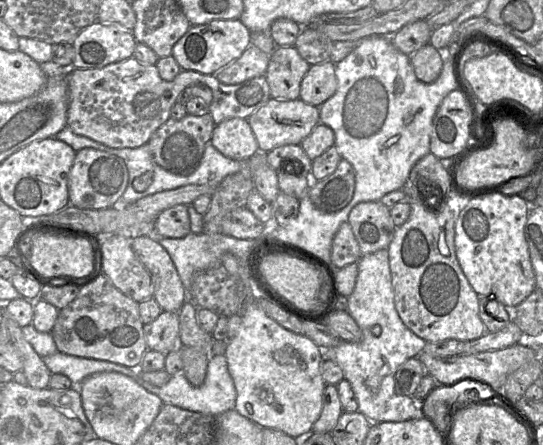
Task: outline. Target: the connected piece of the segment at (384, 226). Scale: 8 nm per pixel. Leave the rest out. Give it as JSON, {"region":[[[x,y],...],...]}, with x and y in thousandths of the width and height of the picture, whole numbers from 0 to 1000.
{"region":[[[700,452],[659,456],[646,472],[641,499],[667,573],[715,560],[729,517],[718,470]]]}

